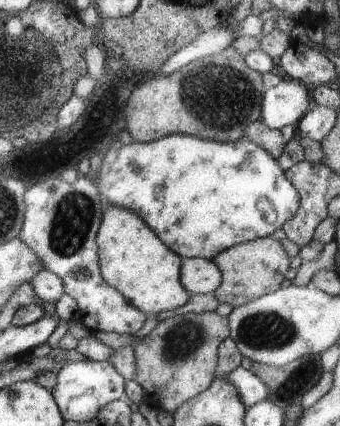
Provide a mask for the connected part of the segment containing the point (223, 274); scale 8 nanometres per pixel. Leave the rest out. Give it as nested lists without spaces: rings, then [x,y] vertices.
[[[269,236],[254,238],[219,251],[218,255],[211,260],[219,269],[220,283],[214,291],[211,291],[211,294],[218,300],[218,303],[226,303],[235,308],[272,293],[286,284],[284,273],[288,269],[288,258],[282,244]]]

